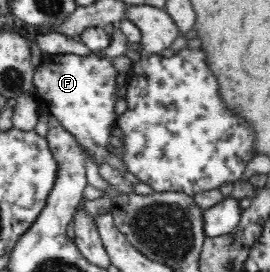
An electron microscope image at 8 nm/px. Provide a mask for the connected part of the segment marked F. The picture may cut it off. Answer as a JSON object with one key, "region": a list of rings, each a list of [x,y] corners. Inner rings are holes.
{"region":[[[63,53],[61,55],[44,54],[41,64],[35,70],[35,78],[32,81],[34,96],[47,104],[51,116],[76,138],[78,143],[85,146],[89,152],[93,152],[93,158],[99,160],[99,164],[105,163],[105,156],[109,154],[109,138],[113,130],[107,130],[111,124],[115,124],[115,66],[109,60],[97,58],[97,56],[77,56],[73,53]]]}

